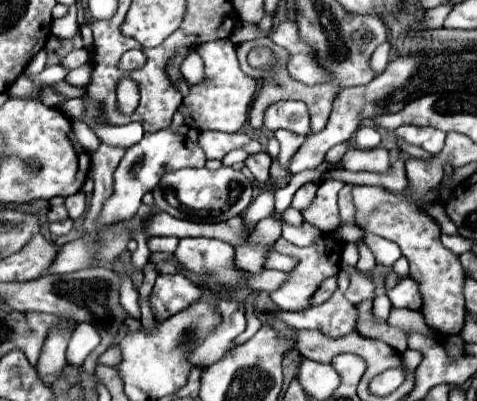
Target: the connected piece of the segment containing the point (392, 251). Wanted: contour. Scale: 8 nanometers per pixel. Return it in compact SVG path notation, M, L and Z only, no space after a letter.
M365 233L363 241L369 245L369 249L373 249L373 255L377 257L377 263L381 263L381 265L391 267L401 257L401 249L395 243L387 241L387 239L379 237L379 235Z

